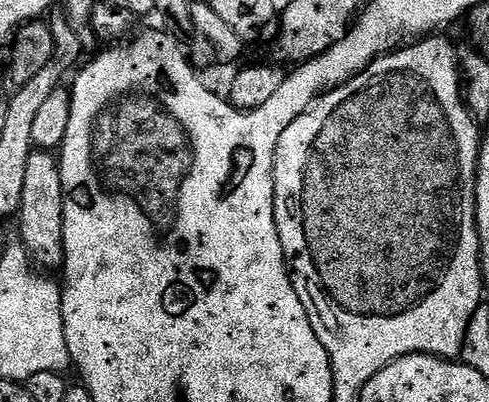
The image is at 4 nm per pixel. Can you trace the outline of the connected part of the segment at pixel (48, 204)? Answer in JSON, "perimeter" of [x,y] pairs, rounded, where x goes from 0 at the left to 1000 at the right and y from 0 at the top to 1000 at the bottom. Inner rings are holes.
{"perimeter":[[[70,368],[55,396],[55,428],[47,443],[47,495],[41,607],[59,627],[59,644],[84,674],[123,672],[133,654],[129,595],[129,435],[125,403],[102,373]]]}

